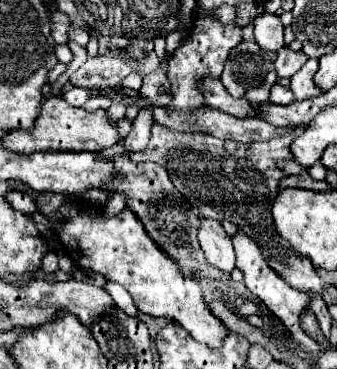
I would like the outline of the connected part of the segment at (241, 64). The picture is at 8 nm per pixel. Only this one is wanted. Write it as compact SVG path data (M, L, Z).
M242 41L232 49L220 81L234 97L258 97L248 99L254 103L266 103L270 87L276 83L278 75L274 63L254 41Z

